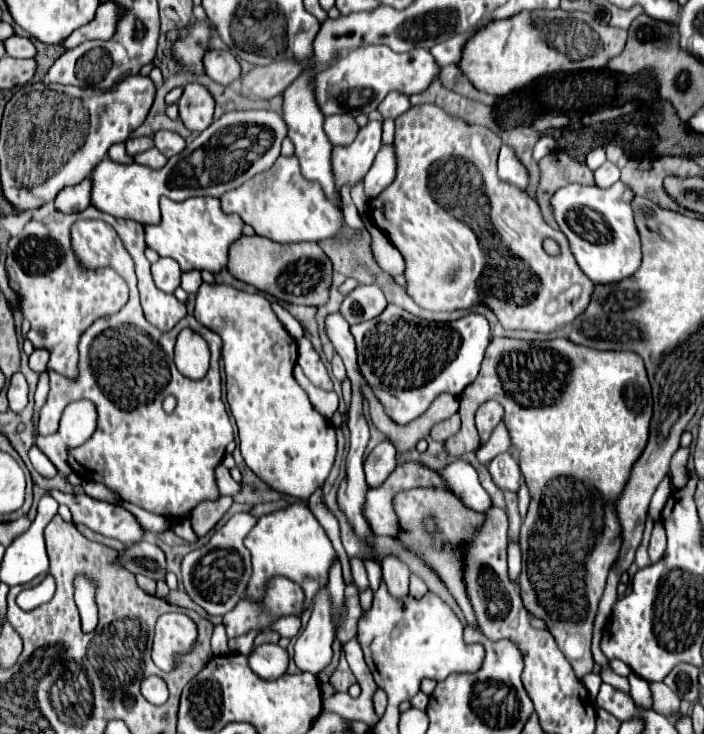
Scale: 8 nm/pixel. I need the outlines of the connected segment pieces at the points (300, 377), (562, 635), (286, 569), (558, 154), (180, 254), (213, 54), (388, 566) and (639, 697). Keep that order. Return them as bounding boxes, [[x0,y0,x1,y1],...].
[[294,364,338,418],[444,338,652,678],[244,502,338,610],[536,150,594,228],[146,196,244,272],[202,50,240,86],[382,558,408,598],[628,674,652,708]]

